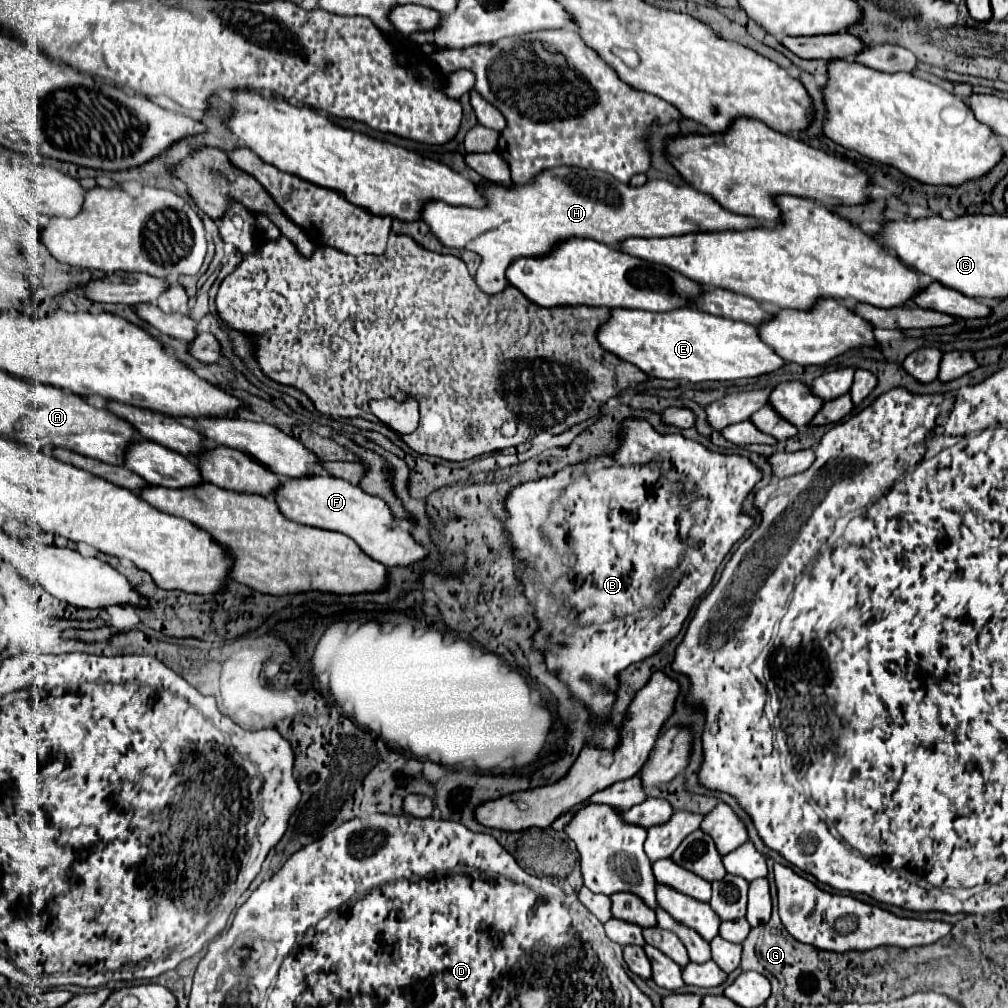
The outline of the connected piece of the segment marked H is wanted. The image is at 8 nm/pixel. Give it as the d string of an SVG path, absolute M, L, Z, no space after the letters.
M558 166L536 176L534 184L512 186L510 190L486 184L482 192L488 208L448 206L444 202L428 202L422 220L432 228L442 244L474 250L481 256L476 273L478 286L496 294L508 288L506 270L516 256L544 256L552 244L570 238L592 238L610 246L622 244L626 238L664 238L696 232L724 232L760 228L764 222L734 214L722 208L712 196L692 186L674 186L666 180L650 180L640 188L632 188L598 170L576 166Z

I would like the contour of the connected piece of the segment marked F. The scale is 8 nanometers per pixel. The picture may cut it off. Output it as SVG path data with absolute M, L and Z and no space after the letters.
M310 476L298 480L286 480L276 490L276 502L280 512L292 522L304 526L316 526L322 530L332 530L352 538L370 558L382 562L388 568L408 568L418 560L428 558L428 550L420 546L410 532L398 532L394 524L394 514L388 504L376 496L366 494L362 488L352 486L346 480L334 476Z

